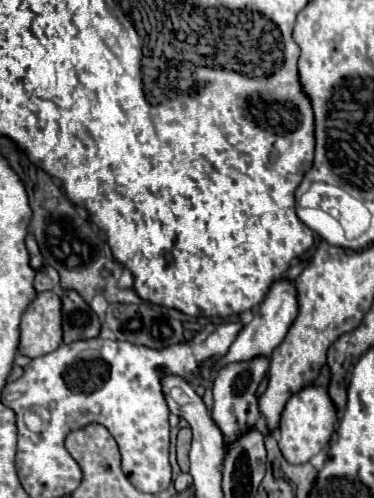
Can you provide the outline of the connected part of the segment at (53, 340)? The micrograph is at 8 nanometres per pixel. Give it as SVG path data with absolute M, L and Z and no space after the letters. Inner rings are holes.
M41 292L21 316L19 352L37 358L53 352L61 344L61 312L55 292Z

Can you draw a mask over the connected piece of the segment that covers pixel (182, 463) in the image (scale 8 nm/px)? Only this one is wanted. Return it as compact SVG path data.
M181 428L177 436L177 462L183 472L189 472L189 448L191 448L191 428Z

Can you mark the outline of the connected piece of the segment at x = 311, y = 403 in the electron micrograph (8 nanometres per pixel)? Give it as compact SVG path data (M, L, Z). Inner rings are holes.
M305 386L301 392L293 394L285 404L285 410L281 414L281 426L279 426L279 432L281 432L279 448L285 456L285 460L289 464L309 462L315 454L325 450L325 446L331 440L331 434L335 432L335 426L337 426L337 408L335 408L327 388Z

